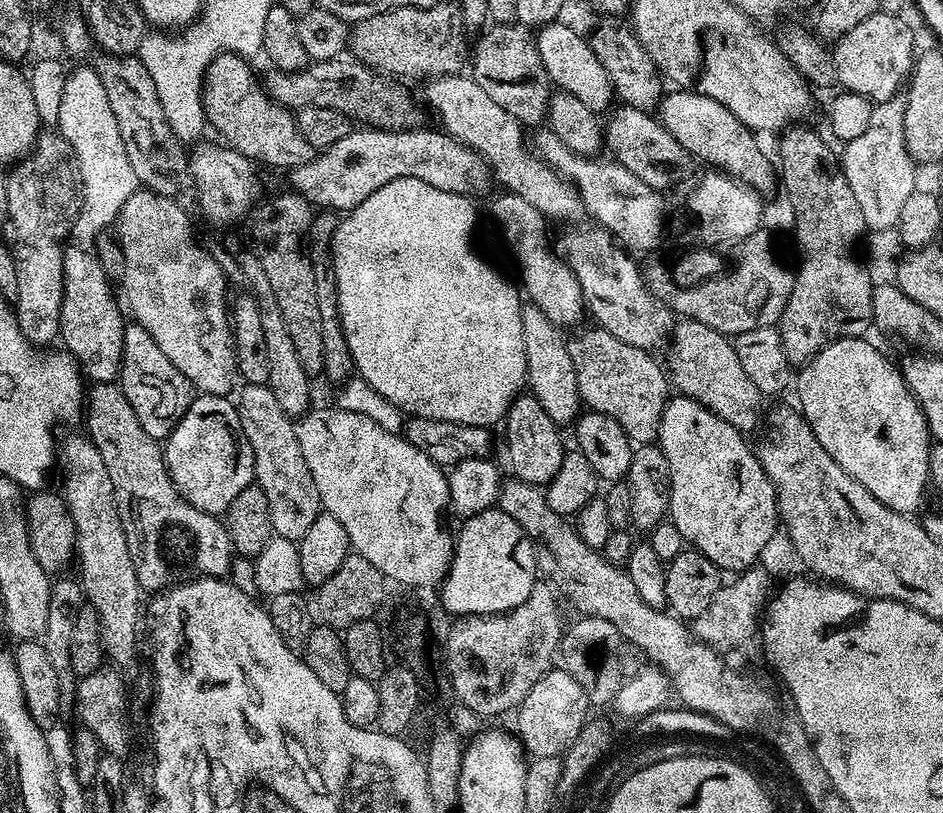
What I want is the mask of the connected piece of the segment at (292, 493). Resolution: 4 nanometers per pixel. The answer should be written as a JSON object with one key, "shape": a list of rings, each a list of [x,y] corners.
{"shape":[[[264,382],[246,385],[237,396],[234,396],[234,403],[240,419],[240,435],[245,441],[248,439],[248,448],[252,451],[252,468],[256,471],[255,483],[260,485],[260,489],[268,499],[268,521],[272,523],[272,532],[288,540],[299,541],[309,522],[322,507],[314,478],[311,477],[311,470],[306,466],[301,447],[298,446],[298,434],[293,417],[288,417],[291,416],[289,409],[279,404],[278,398]]]}

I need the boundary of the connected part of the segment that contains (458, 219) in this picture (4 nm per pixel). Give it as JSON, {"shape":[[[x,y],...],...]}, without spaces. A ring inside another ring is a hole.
{"shape":[[[393,176],[373,189],[359,204],[339,221],[332,238],[332,265],[338,290],[338,310],[340,325],[348,343],[351,363],[356,364],[355,371],[378,390],[383,398],[389,399],[405,413],[426,418],[438,418],[456,424],[482,424],[503,421],[509,404],[516,399],[526,384],[526,350],[522,342],[522,320],[520,310],[522,296],[517,285],[512,284],[492,264],[487,264],[472,249],[472,231],[476,228],[476,208],[468,201],[467,195],[459,192],[440,190],[430,182],[424,182],[414,176]]]}

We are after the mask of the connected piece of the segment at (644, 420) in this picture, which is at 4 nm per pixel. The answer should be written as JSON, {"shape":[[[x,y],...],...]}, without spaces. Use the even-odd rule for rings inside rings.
{"shape":[[[591,327],[568,340],[581,401],[591,411],[614,418],[629,440],[655,441],[660,434],[660,415],[670,396],[670,380],[661,361],[659,364],[651,351],[630,346],[602,327]]]}

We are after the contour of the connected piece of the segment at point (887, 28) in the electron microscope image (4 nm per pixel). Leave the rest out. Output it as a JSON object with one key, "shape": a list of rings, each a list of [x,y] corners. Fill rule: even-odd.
{"shape":[[[877,10],[842,33],[835,41],[831,57],[835,65],[837,83],[846,90],[873,101],[894,98],[905,80],[911,75],[916,45],[913,31],[901,17]]]}

